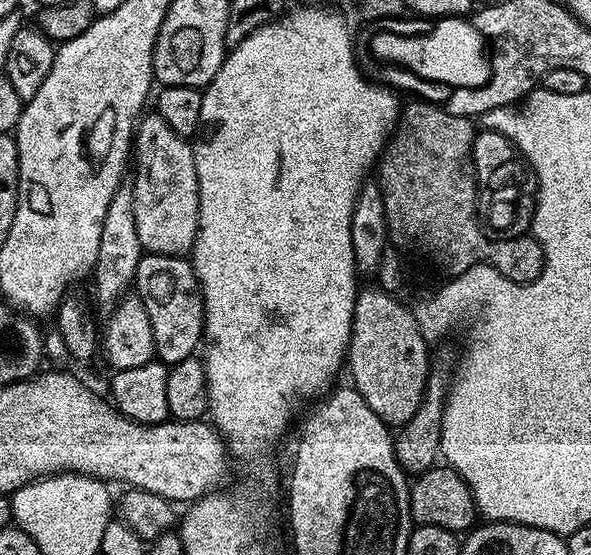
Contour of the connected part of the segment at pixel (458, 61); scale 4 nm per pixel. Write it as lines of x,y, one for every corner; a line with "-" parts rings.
446,16
446,17
440,17
434,24
436,24
427,34
427,36
413,36
409,38
405,34
397,34
395,32
381,32
374,36
372,42
371,42
371,50
374,54
374,56
383,61
387,62
389,64
397,64
403,68
407,68
411,70
415,75
419,76
423,80
427,80
429,82
437,82
439,84
445,84
447,85
447,88
481,88
485,85
488,85
489,79
492,76
492,61
489,55
489,50
487,47
487,41
485,37
482,35
482,33
478,30
477,27
472,23
470,19
467,19
466,17
458,17
458,16

